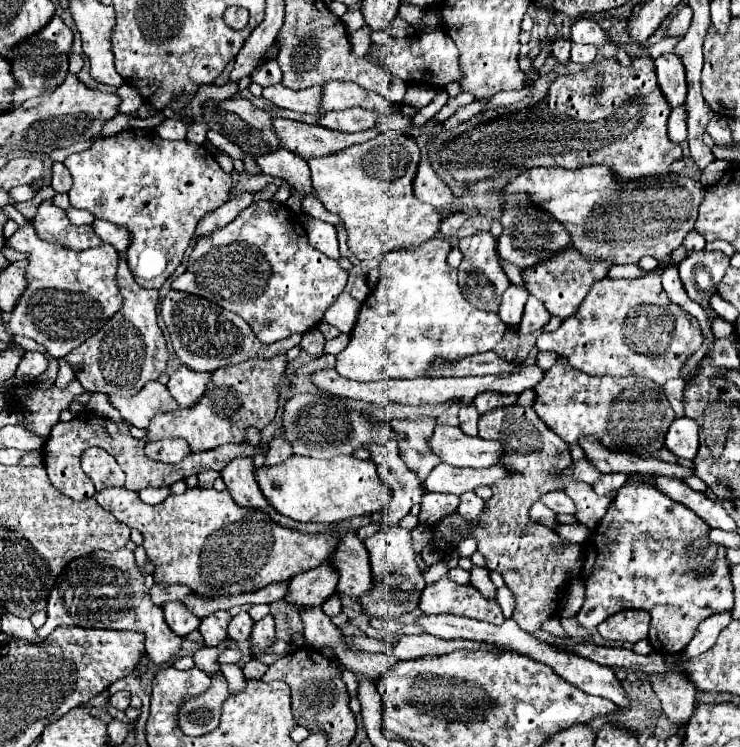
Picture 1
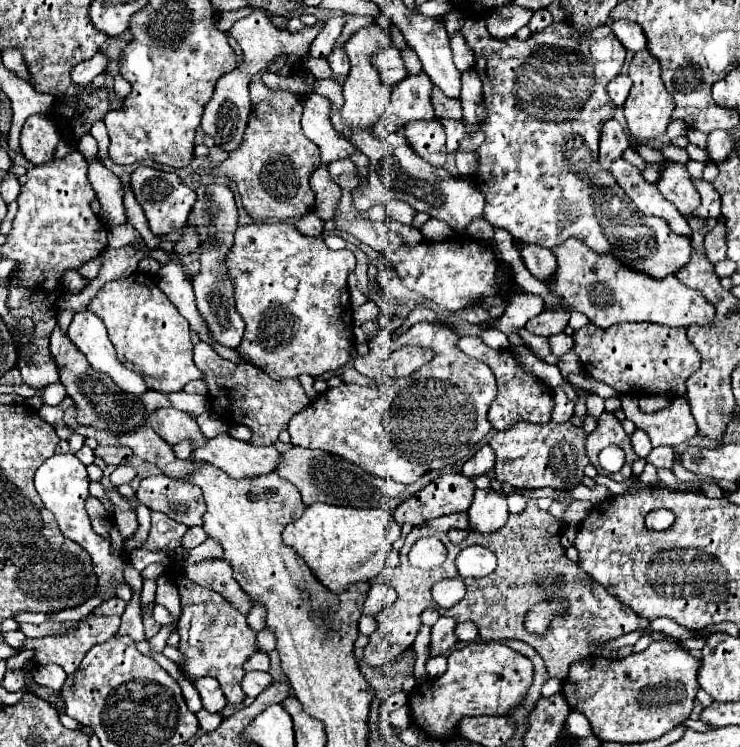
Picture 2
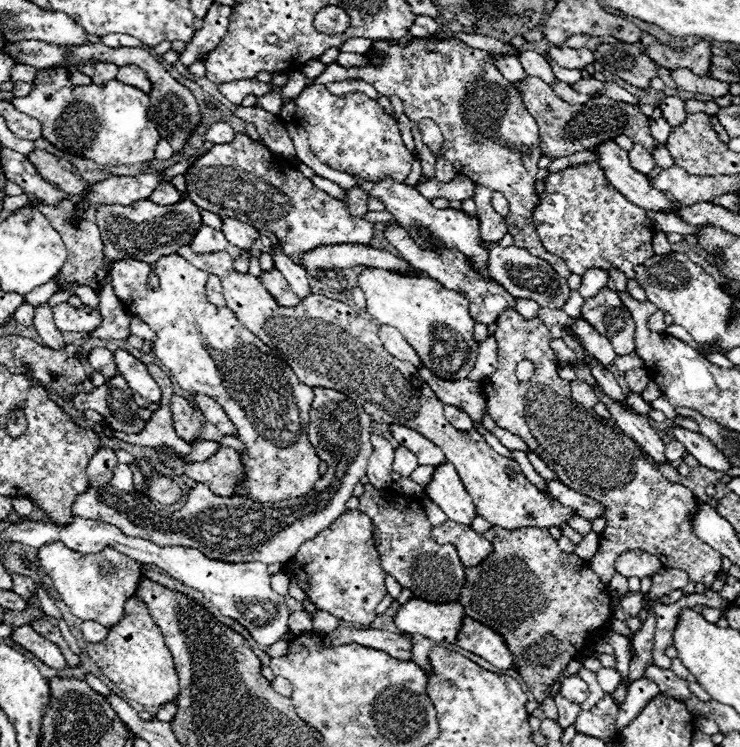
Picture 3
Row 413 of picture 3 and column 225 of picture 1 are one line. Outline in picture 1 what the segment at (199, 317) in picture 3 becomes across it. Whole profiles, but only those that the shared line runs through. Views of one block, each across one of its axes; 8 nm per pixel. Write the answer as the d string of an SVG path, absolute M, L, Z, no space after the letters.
M258 200L244 208L238 218L232 220L232 224L198 238L188 258L186 272L172 280L172 288L208 298L214 304L220 304L222 308L238 314L250 324L262 344L272 344L294 332L304 334L314 328L324 312L336 302L346 286L346 280L348 272L340 268L338 260L328 258L308 244L304 226L300 224L296 212L274 200Z

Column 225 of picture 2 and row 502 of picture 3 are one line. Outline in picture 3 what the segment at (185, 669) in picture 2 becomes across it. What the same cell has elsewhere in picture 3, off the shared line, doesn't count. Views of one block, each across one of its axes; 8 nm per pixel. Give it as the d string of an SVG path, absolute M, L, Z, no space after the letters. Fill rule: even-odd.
M508 308L508 312L500 314L496 326L498 368L482 380L488 412L500 428L520 436L562 484L604 506L606 512L602 518L606 526L600 532L598 552L588 560L590 568L608 584L616 574L616 558L640 548L658 556L664 568L684 570L692 582L702 582L710 588L720 574L722 554L700 542L688 526L688 516L696 508L694 494L666 480L614 420L598 418L594 410L586 410L572 400L570 382L562 380L556 372L558 360L550 348L552 334L540 318L528 320L514 308ZM526 358L536 364L536 374L530 382L520 382L516 378L516 364ZM622 514L626 514L626 518L622 518Z

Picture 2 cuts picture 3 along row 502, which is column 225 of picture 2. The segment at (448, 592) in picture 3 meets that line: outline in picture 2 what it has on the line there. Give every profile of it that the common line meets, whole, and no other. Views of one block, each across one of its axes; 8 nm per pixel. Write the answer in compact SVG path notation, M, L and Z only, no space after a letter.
M198 342L194 346L194 362L204 374L202 380L208 386L210 404L216 408L214 412L218 412L230 424L248 426L252 430L252 438L248 442L252 442L254 446L274 444L278 440L278 434L288 428L288 420L310 404L298 380L276 382L252 364L234 364L230 360L220 358L206 342Z

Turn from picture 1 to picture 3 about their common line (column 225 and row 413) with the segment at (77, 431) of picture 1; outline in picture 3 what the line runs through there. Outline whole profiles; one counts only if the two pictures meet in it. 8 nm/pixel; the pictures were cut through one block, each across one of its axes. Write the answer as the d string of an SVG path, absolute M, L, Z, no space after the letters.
M450 404L444 406L444 414L446 414L446 420L448 420L454 428L458 428L458 430L462 430L462 432L468 432L468 430L474 428L472 418L466 416L466 412L460 410L460 408L456 408L456 406L450 406Z

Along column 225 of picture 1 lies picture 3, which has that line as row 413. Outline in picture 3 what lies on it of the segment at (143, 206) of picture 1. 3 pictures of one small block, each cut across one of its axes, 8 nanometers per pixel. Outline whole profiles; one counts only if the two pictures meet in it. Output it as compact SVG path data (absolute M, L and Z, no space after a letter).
M178 394L172 396L170 410L172 410L172 426L174 426L176 436L182 438L184 442L196 442L196 438L200 436L202 424L206 422L204 414L198 408L190 406L186 398Z

